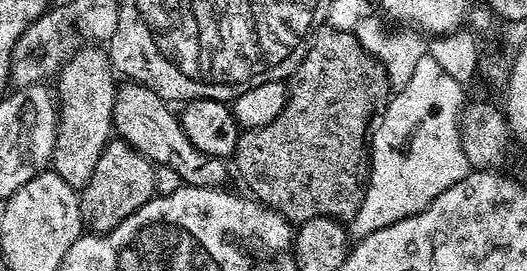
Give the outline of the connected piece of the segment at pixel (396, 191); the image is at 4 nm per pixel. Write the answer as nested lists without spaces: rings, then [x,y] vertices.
[[[429,54],[422,56],[417,62],[408,85],[398,89],[393,98],[387,102],[386,110],[381,112],[369,136],[370,177],[364,201],[348,223],[351,236],[361,237],[368,233],[376,233],[376,229],[384,229],[404,217],[420,213],[429,203],[436,201],[436,197],[440,197],[444,189],[456,185],[456,181],[470,174],[472,168],[468,165],[468,157],[464,157],[458,128],[458,120],[464,106],[462,91],[464,91],[463,84],[458,83],[451,74],[444,73],[444,70],[440,69],[439,62],[434,61]]]

